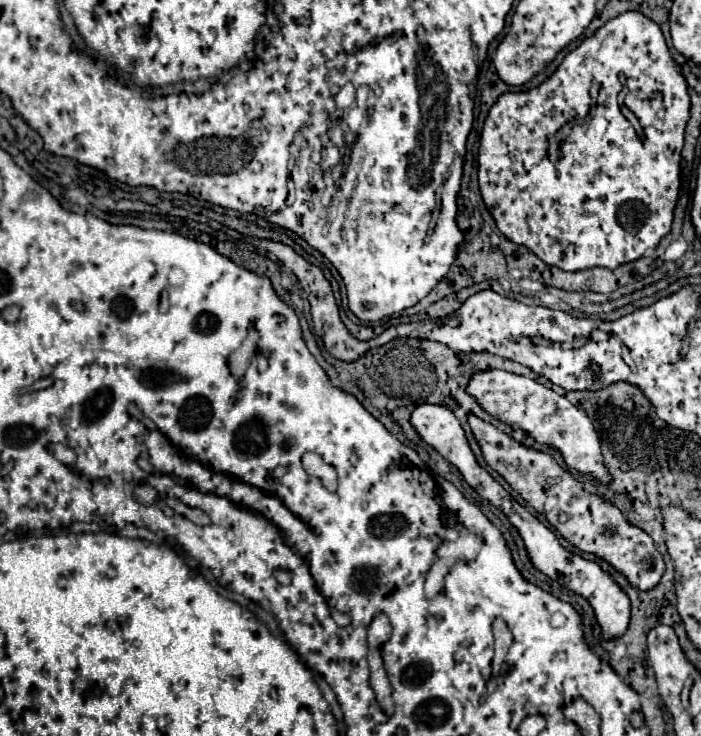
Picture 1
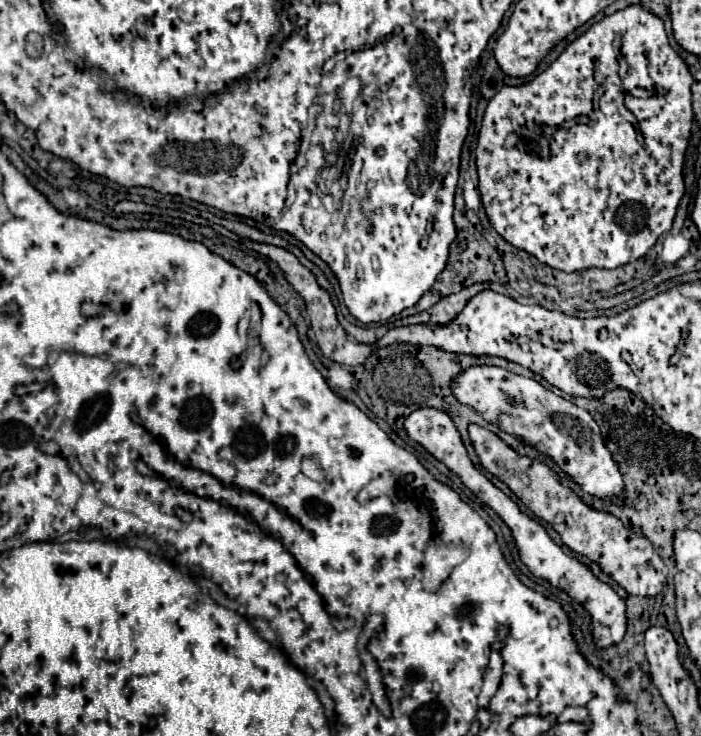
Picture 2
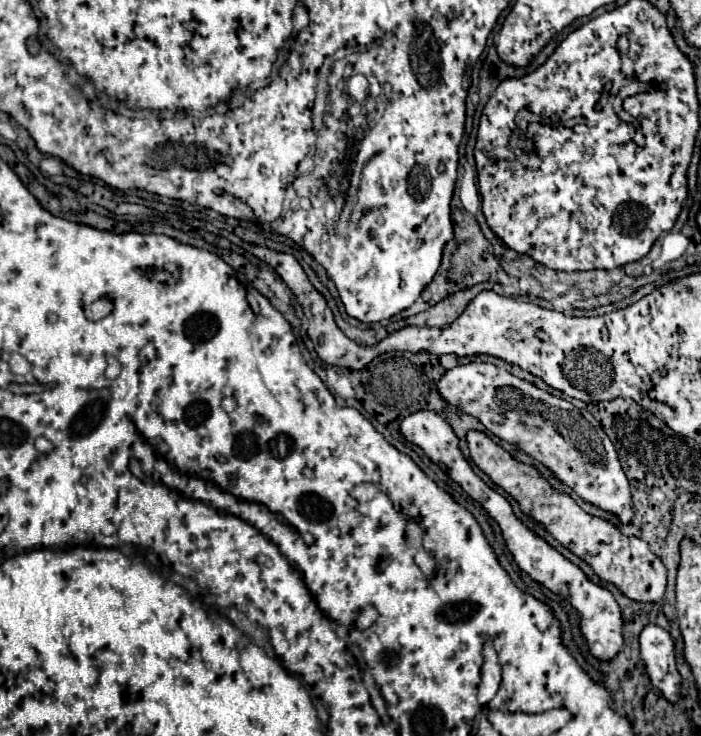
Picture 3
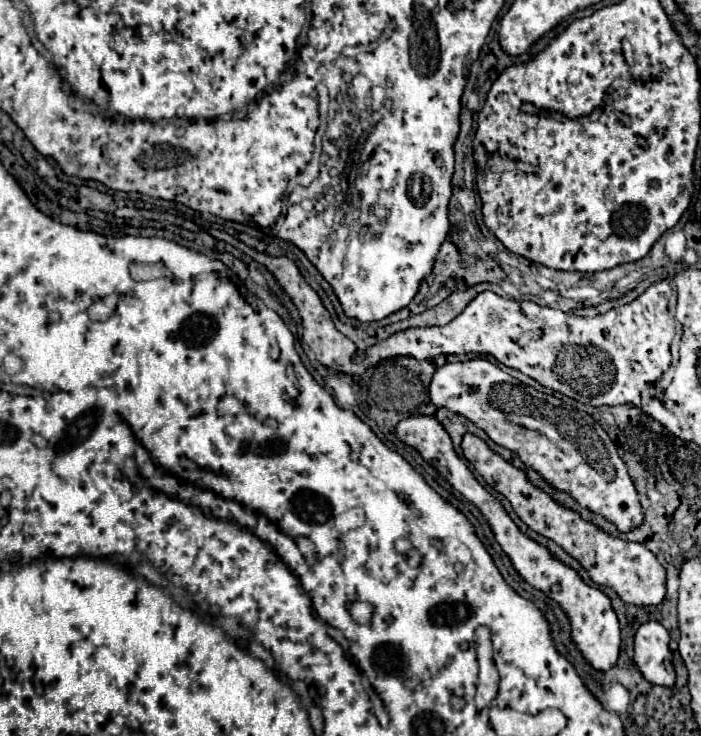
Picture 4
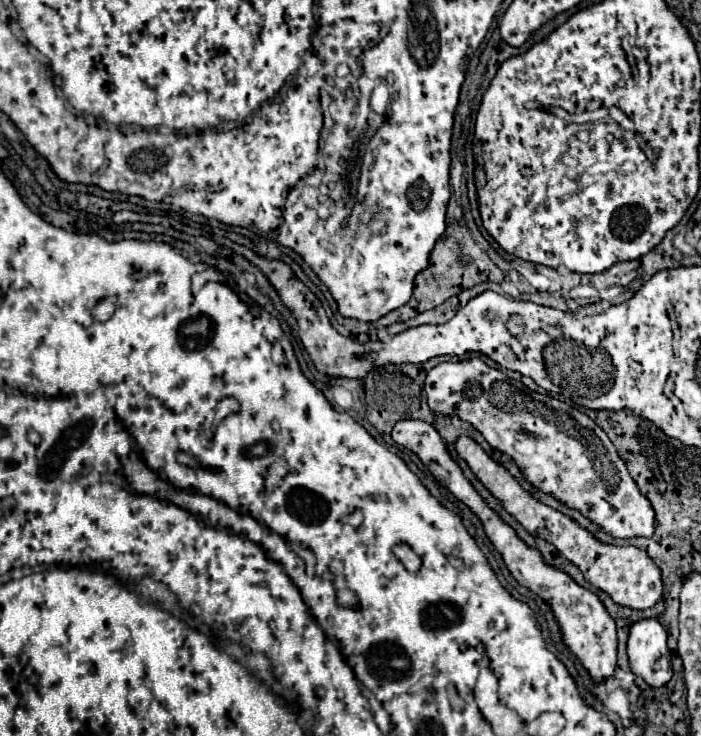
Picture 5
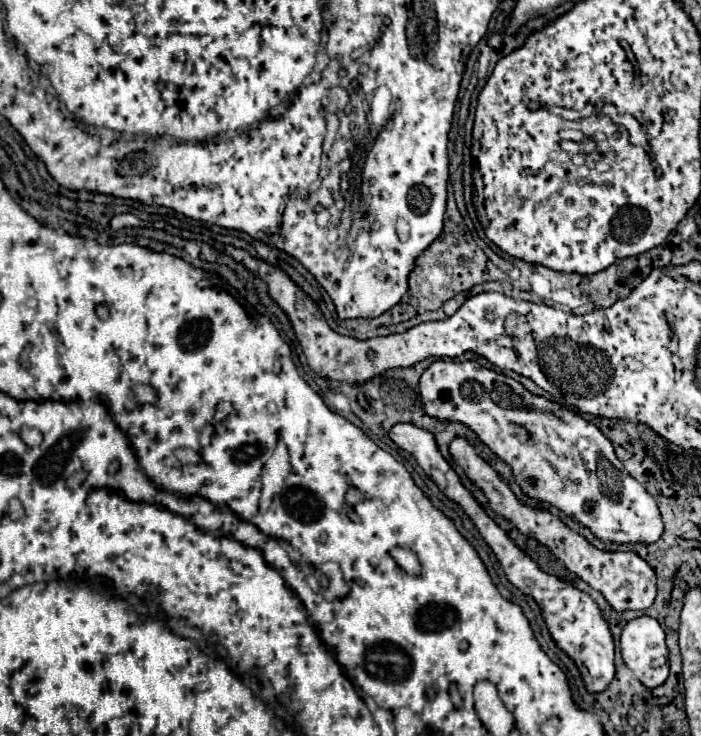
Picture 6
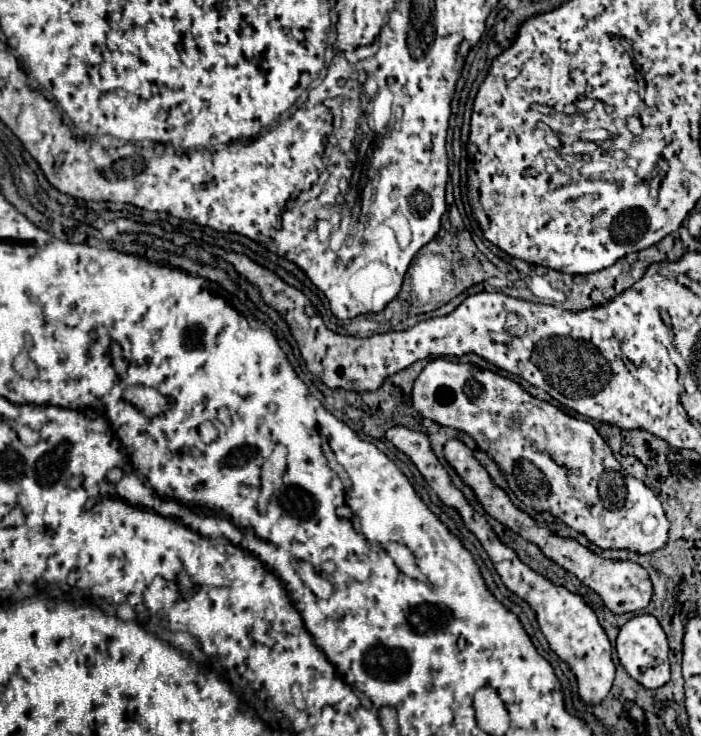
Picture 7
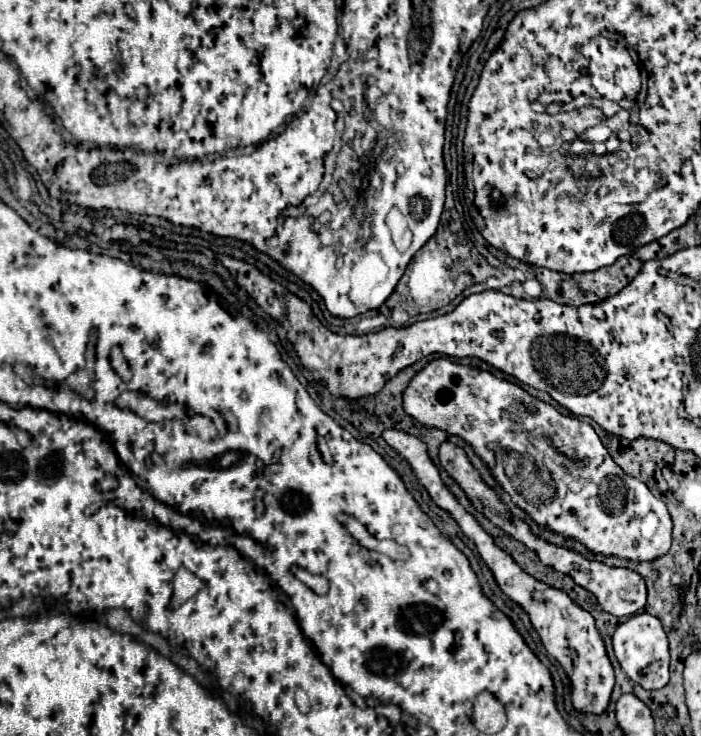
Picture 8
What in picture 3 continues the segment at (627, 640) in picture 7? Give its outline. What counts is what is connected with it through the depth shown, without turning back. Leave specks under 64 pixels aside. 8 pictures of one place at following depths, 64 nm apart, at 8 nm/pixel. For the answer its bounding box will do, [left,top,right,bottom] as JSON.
[640,624,680,702]

